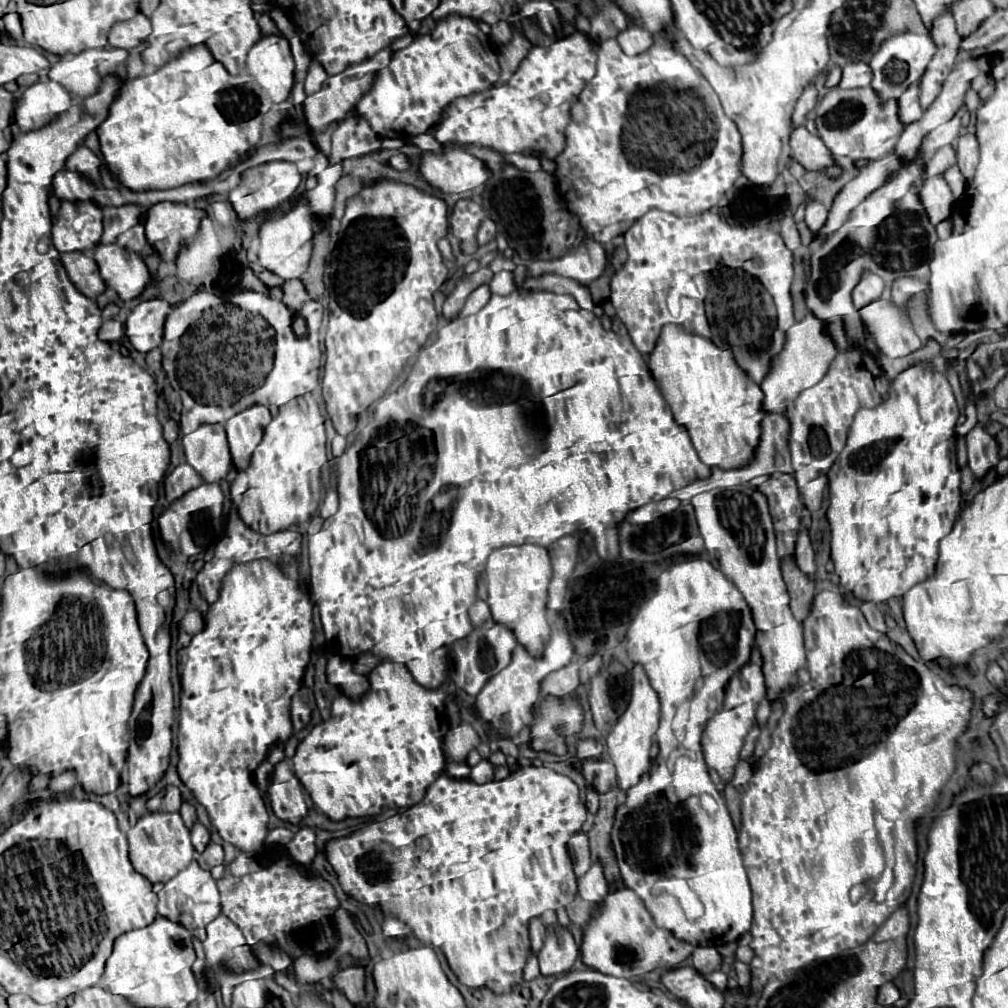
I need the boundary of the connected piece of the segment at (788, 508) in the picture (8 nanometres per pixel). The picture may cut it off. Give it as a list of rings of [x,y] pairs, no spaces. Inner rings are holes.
[[[772,474],[764,484],[758,486],[758,490],[768,498],[768,506],[772,510],[770,514],[776,530],[778,554],[782,556],[782,546],[794,546],[800,530],[802,502],[796,480],[792,474]]]

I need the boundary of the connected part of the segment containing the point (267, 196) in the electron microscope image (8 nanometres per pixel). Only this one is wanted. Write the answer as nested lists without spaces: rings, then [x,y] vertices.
[[[266,162],[262,166],[256,166],[256,168],[248,168],[246,172],[242,172],[242,180],[240,184],[228,194],[236,214],[244,220],[244,218],[252,218],[256,216],[258,212],[266,212],[266,210],[272,210],[276,208],[278,204],[282,204],[284,200],[288,200],[298,184],[302,181],[302,177],[298,174],[294,162]]]

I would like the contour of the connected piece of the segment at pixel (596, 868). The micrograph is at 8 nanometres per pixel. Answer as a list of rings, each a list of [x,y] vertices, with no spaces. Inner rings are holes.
[[[594,862],[592,868],[582,878],[578,878],[578,894],[588,902],[600,904],[604,900],[606,892],[608,892],[608,884],[606,884],[606,878],[602,872],[602,864]]]

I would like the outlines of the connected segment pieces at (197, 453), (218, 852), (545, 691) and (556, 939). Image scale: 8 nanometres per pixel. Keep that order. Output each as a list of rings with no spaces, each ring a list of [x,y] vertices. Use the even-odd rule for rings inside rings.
[[[204,424],[182,438],[186,462],[196,468],[204,482],[226,478],[232,458],[222,424]]]
[[[210,842],[210,844],[206,846],[206,850],[200,854],[200,860],[206,864],[206,868],[214,868],[214,866],[222,864],[222,860],[224,860],[222,846],[218,846],[218,844]]]
[[[570,662],[568,666],[548,674],[542,682],[542,696],[554,694],[554,696],[566,696],[572,694],[580,686],[578,680],[578,662]]]
[[[552,924],[546,928],[546,942],[538,954],[540,972],[544,976],[558,976],[572,968],[578,958],[578,946],[572,934],[560,926]]]

